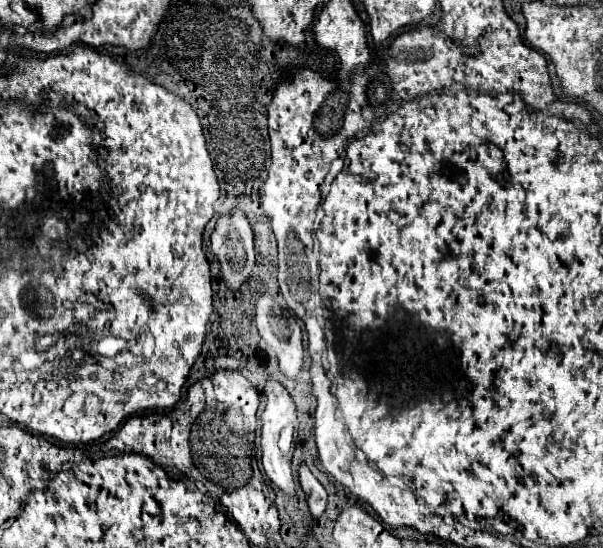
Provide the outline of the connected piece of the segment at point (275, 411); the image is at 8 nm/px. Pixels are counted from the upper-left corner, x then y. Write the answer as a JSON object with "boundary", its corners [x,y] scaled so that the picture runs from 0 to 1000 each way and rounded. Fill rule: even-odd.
{"boundary":[[[444,688],[441,706],[438,706],[438,721],[441,721],[441,743],[434,750],[434,797],[431,797],[431,812],[434,812],[434,849],[441,859],[441,870],[461,885],[468,896],[481,896],[488,900],[488,867],[484,867],[484,852],[481,852],[481,838],[488,827],[488,794],[491,794],[491,739],[481,724],[481,717],[474,714],[474,706]]]}

